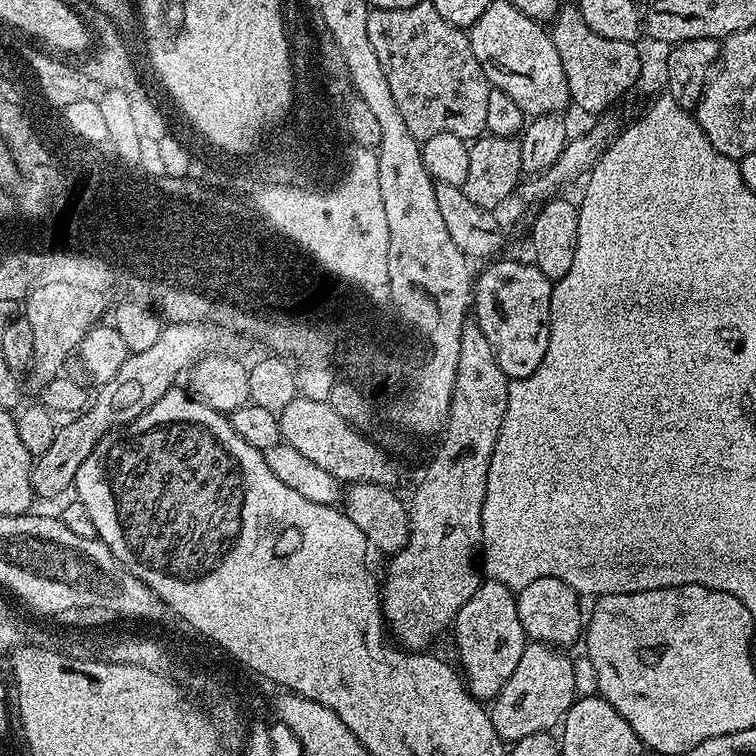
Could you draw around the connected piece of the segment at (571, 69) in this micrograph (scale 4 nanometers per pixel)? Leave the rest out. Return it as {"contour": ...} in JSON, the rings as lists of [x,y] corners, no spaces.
{"contour":[[[561,7],[550,24],[550,35],[554,42],[554,50],[558,50],[558,58],[562,58],[562,70],[566,74],[568,95],[573,105],[577,104],[584,112],[604,114],[611,104],[616,104],[640,80],[640,52],[633,42],[618,42],[614,38],[602,38],[602,34],[594,34],[586,22],[582,22],[579,7]]]}

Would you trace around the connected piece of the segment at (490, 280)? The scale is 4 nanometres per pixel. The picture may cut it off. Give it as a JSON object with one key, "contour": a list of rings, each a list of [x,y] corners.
{"contour":[[[500,260],[492,264],[484,273],[474,280],[474,322],[482,330],[482,334],[490,342],[494,354],[498,358],[498,366],[507,374],[509,381],[521,380],[538,366],[542,366],[542,358],[546,358],[546,346],[550,346],[550,298],[553,281],[536,268],[535,263],[523,264],[520,260]]]}

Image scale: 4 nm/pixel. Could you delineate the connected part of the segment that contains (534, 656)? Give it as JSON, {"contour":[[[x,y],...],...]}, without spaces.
{"contour":[[[539,642],[525,643],[524,653],[518,661],[514,674],[502,686],[490,704],[490,715],[497,736],[505,742],[515,742],[529,734],[552,732],[572,709],[572,701],[577,699],[576,672],[572,669],[569,653],[557,650],[551,644]]]}

